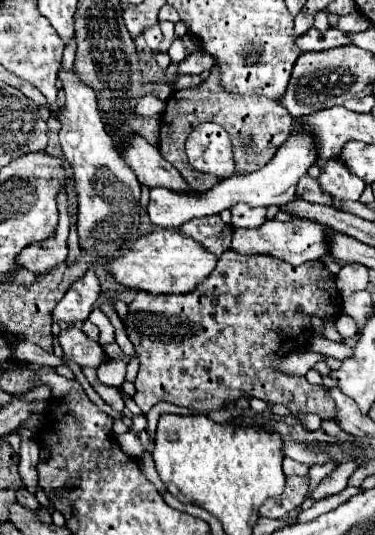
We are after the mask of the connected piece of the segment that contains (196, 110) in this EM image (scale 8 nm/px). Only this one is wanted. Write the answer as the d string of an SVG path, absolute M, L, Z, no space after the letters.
M218 66L212 68L208 80L204 80L202 84L176 90L166 102L158 148L160 148L160 154L182 174L186 184L198 192L208 190L218 182L218 178L200 174L192 170L192 166L182 166L182 160L186 160L184 142L188 134L202 122L216 122L226 128L234 144L234 158L236 158L238 172L248 174L248 172L262 168L276 154L276 150L284 144L284 140L290 134L292 116L290 112L286 112L286 108L280 102L270 100L266 96L234 96L232 92L226 92L226 88L222 88L222 82L220 82Z

